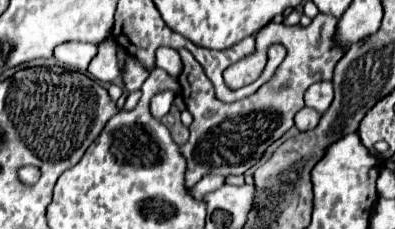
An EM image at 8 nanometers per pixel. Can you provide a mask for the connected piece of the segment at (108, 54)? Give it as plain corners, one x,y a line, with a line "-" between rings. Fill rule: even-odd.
109,38
99,46
97,56
89,64
89,74
99,82
111,82
119,78
119,64
117,64
117,46
115,40

